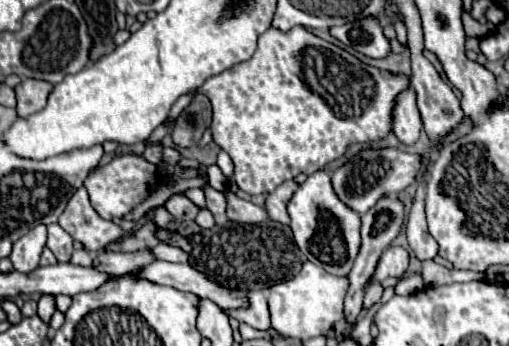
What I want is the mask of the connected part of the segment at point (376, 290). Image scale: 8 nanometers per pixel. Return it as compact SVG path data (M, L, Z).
M371 284L367 290L365 290L365 308L371 308L375 302L381 300L381 294L383 294L383 286L381 284Z

